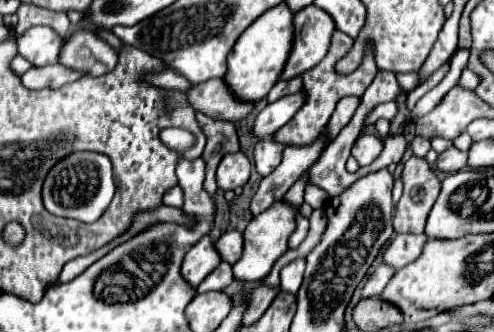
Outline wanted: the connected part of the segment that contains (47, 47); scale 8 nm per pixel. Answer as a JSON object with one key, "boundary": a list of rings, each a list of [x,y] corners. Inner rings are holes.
{"boundary":[[[34,26],[24,36],[16,36],[16,42],[20,56],[30,60],[34,66],[46,66],[58,62],[64,38],[46,26]]]}

